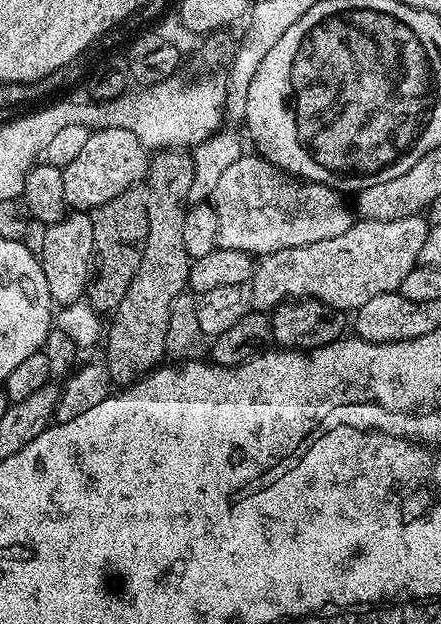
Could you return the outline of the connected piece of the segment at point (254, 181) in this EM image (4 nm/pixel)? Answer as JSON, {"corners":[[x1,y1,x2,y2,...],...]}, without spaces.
{"corners":[[243,153,237,161,233,161,233,165,225,170,221,177,218,178,217,187,213,191,209,200,212,207,215,208,217,213,217,231,219,237,219,246,225,249,241,249,248,251,252,257,262,257,264,255,272,255,281,249,297,249,301,245,313,245,317,241,329,241,329,237,341,237,341,233,345,233,350,229,353,222,353,207,352,204,346,203,344,196,336,191,333,187,327,187,324,183,308,183,294,175,289,175,287,172,282,171,280,167,275,167,263,158,258,153]]}

